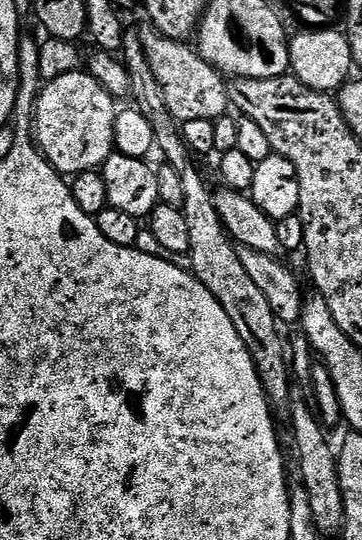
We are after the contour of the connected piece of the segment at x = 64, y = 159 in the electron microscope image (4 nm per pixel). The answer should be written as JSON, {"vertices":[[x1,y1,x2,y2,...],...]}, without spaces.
{"vertices":[[75,71,47,80,43,84,34,110,36,144,47,161,63,175,101,170,111,153,115,152,114,128,119,115,116,98,98,82,89,71]]}

